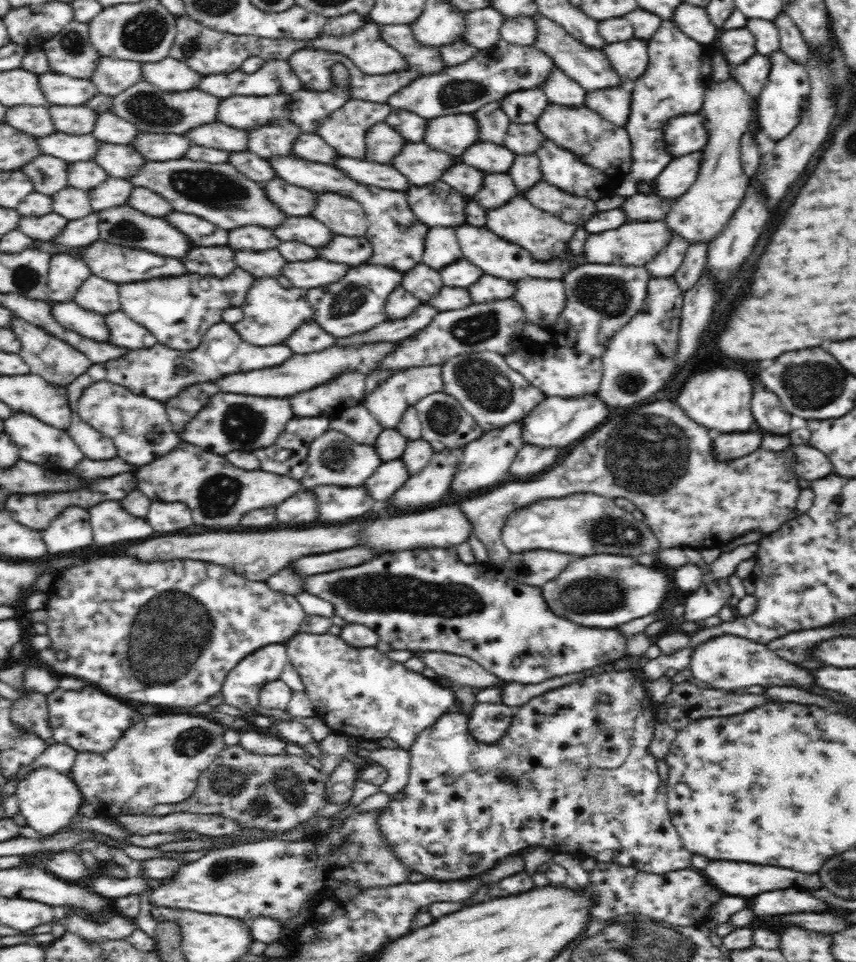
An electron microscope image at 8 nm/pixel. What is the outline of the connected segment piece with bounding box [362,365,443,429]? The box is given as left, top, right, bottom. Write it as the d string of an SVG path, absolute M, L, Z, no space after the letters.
M442 365L419 366L409 369L400 369L392 373L386 380L380 381L377 387L365 396L362 404L378 419L386 429L397 428L402 415L409 407L422 400L425 396L435 392L443 392Z

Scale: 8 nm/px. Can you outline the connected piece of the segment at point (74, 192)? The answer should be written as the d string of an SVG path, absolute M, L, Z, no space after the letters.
M68 186L60 190L52 197L52 208L56 214L68 218L68 220L78 220L88 214L92 214L90 206L90 196L88 192Z

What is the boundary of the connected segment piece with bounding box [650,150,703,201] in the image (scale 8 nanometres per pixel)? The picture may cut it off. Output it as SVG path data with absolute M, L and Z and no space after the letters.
M696 150L672 159L658 178L654 178L651 189L662 199L678 199L683 196L698 178L702 166L703 151Z

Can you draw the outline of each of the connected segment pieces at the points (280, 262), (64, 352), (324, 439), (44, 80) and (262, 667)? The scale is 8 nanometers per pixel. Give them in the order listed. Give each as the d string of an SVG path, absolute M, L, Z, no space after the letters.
M274 248L274 250L266 250L266 252L234 252L236 264L242 270L248 270L254 276L280 276L280 268L284 268L284 258L282 254Z
M14 317L9 322L9 328L18 336L20 344L22 344L19 354L22 354L21 357L30 367L30 372L43 376L47 381L64 384L72 382L82 373L85 373L92 364L85 354L70 346L70 343L46 334L44 330L40 330L40 327L34 326L24 319Z
M328 429L310 444L307 456L308 468L300 481L308 490L316 486L356 488L362 486L382 463L382 458L374 449L374 445L360 444L340 431Z
M52 70L38 75L40 90L45 99L54 105L84 105L98 94L90 79L72 78Z
M284 644L264 646L256 650L253 654L246 656L246 658L227 675L219 695L223 696L225 704L232 705L247 712L244 718L250 721L255 716L254 709L260 706L259 694L262 688L268 682L279 680L283 667L286 666L288 662L287 647L284 646Z

